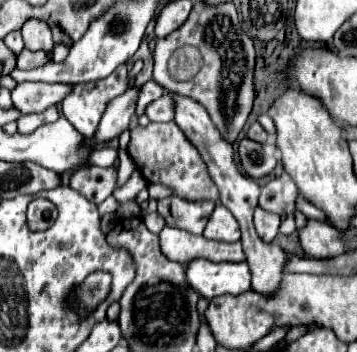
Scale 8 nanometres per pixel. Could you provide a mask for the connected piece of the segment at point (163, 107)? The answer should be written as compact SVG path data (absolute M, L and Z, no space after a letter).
M163 94L159 100L149 104L145 108L145 116L153 122L169 122L173 120L173 100L169 100L169 94Z

